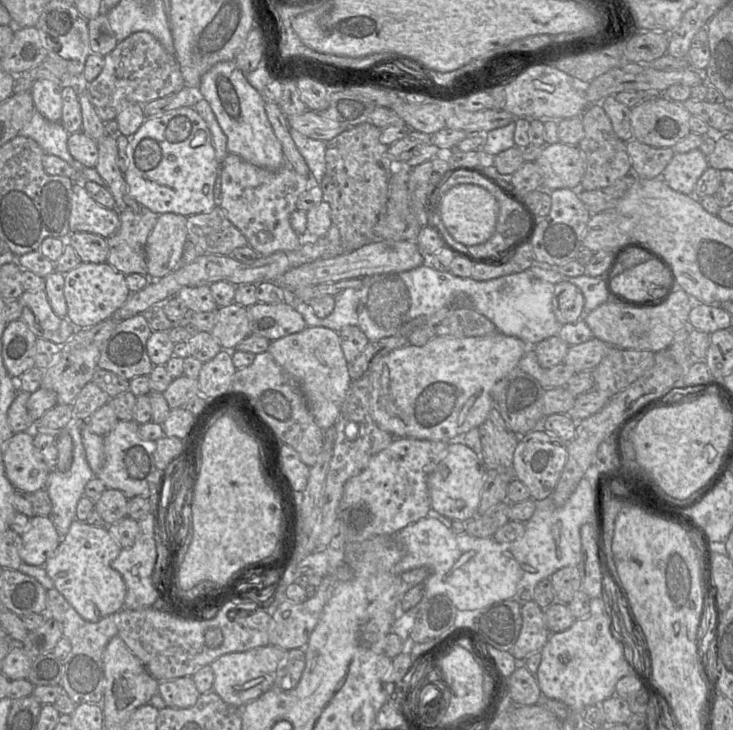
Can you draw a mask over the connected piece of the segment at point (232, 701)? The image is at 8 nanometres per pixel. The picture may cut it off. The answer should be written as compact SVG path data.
M268 644L247 651L226 653L218 657L210 664L214 672L213 691L227 704L243 707L272 688L277 668L285 659L287 652Z

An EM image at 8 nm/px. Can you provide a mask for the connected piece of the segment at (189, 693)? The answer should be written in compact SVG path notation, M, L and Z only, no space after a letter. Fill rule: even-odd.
M191 676L160 681L158 693L165 701L166 706L172 708L189 708L195 705L200 696Z

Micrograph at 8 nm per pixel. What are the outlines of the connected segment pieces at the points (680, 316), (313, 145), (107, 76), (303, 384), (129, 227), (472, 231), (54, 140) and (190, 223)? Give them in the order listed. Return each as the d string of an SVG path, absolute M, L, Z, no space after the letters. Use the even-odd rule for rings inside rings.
M681 288L672 292L656 308L635 309L615 304L610 299L582 319L599 339L612 347L628 350L659 352L669 349L675 334L688 326L689 313L694 305L692 298Z
M290 128L290 133L310 168L311 184L320 184L326 172L326 142L309 138L292 128Z
M135 32L104 56L104 66L99 75L86 84L89 99L103 122L115 117L130 103L144 105L182 89L184 79L176 57L168 53L149 32Z
M306 326L298 333L271 341L267 351L282 370L294 380L317 425L324 432L334 426L352 380L339 333L329 328Z
M145 207L139 212L119 212L120 226L107 238L107 263L124 275L147 275L146 243L158 216Z
M459 184L447 187L438 192L437 198L443 191L446 192L439 198L439 212L449 234L459 243L465 246L473 246L486 242L494 234L499 213L499 204L496 198L485 188L475 184Z
M34 111L30 121L19 131L19 135L33 139L46 154L58 156L77 169L79 173L85 167L68 151L69 133L61 123L49 121L38 111Z
M220 205L209 213L200 213L187 217L187 238L204 254L232 255L235 249L248 245L244 234L227 218Z

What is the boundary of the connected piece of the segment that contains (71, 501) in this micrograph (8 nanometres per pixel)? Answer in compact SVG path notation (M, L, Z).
M72 420L67 426L73 441L73 459L67 471L54 469L46 481L46 490L52 502L50 518L63 538L76 519L76 507L84 495L86 484L95 476L91 470L82 443L81 430L84 423Z

